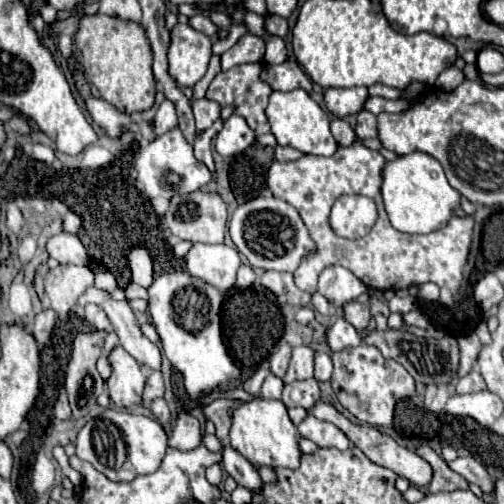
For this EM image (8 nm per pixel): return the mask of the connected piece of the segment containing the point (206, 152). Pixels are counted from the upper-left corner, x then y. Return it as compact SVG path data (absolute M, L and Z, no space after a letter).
M218 118L211 128L203 131L202 135L193 143L193 151L197 160L203 162L213 173L215 171L215 163L211 151L212 137L218 134L223 128L223 120Z

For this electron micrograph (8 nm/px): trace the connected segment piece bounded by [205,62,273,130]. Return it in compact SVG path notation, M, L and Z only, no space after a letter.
M263 62L239 64L239 66L233 66L231 70L227 70L227 72L219 72L213 78L213 82L209 84L205 98L213 100L213 102L219 102L221 108L233 106L233 112L243 116L247 120L247 124L255 130L259 124L267 122L265 106L267 106L267 100L269 100L269 96L273 92L273 88L265 80L261 80L261 72L263 72Z

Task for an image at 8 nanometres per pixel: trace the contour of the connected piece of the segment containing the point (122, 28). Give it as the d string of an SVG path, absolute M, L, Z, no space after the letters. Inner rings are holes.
M83 14L73 36L81 56L81 66L87 80L97 88L99 96L125 114L149 110L155 102L155 82L151 72L151 48L147 46L145 30L131 22L107 14Z

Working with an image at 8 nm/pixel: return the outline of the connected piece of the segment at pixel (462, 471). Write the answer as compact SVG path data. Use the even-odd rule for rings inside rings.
M465 456L465 458L457 458L453 462L449 462L449 468L453 472L457 472L461 478L465 478L471 484L477 484L481 490L485 492L493 492L493 484L495 484L495 476L489 474L485 470L485 466L481 466L473 456Z

